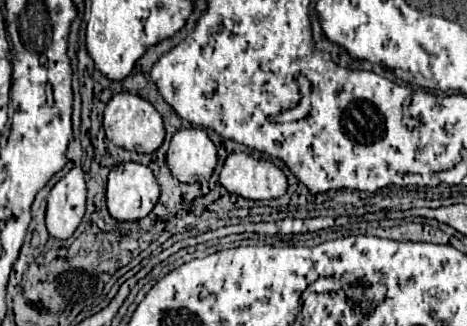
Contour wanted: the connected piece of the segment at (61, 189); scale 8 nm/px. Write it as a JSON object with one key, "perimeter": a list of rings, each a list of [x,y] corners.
{"perimeter":[[[74,167],[66,173],[48,195],[46,227],[54,239],[68,239],[80,225],[86,211],[84,171]]]}

